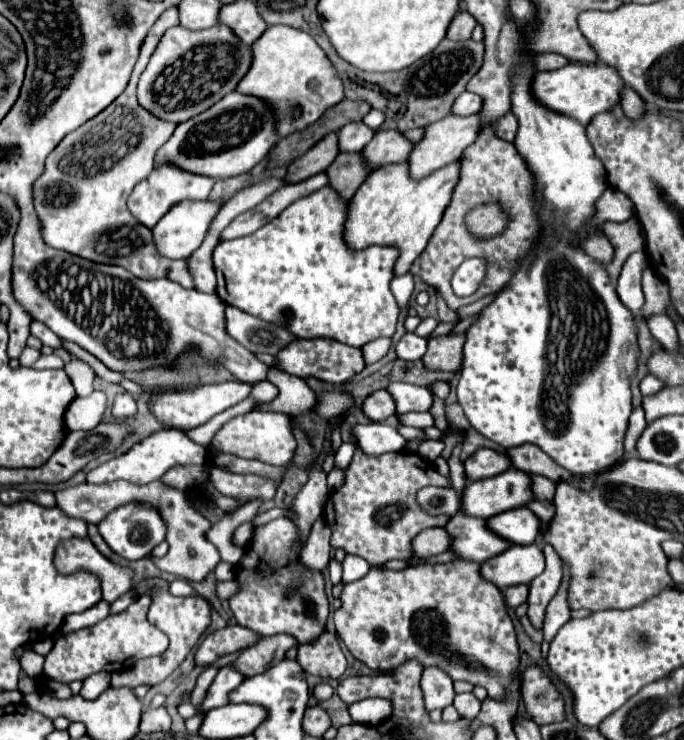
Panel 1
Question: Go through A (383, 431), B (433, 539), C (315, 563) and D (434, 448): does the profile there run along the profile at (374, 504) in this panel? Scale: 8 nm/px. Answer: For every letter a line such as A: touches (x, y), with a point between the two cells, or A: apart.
A: touches (379, 454)
B: touches (419, 533)
C: touches (329, 530)
D: touches (423, 457)

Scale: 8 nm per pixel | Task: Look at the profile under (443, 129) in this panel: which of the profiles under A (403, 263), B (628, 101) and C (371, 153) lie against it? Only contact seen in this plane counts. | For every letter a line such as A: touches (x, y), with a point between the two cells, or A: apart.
A: touches (430, 172)
B: apart
C: touches (411, 151)

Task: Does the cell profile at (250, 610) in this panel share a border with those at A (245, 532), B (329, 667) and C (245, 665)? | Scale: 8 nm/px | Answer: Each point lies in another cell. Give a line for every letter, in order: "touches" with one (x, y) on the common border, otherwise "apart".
A: touches (250, 537)
B: touches (314, 640)
C: touches (283, 634)

